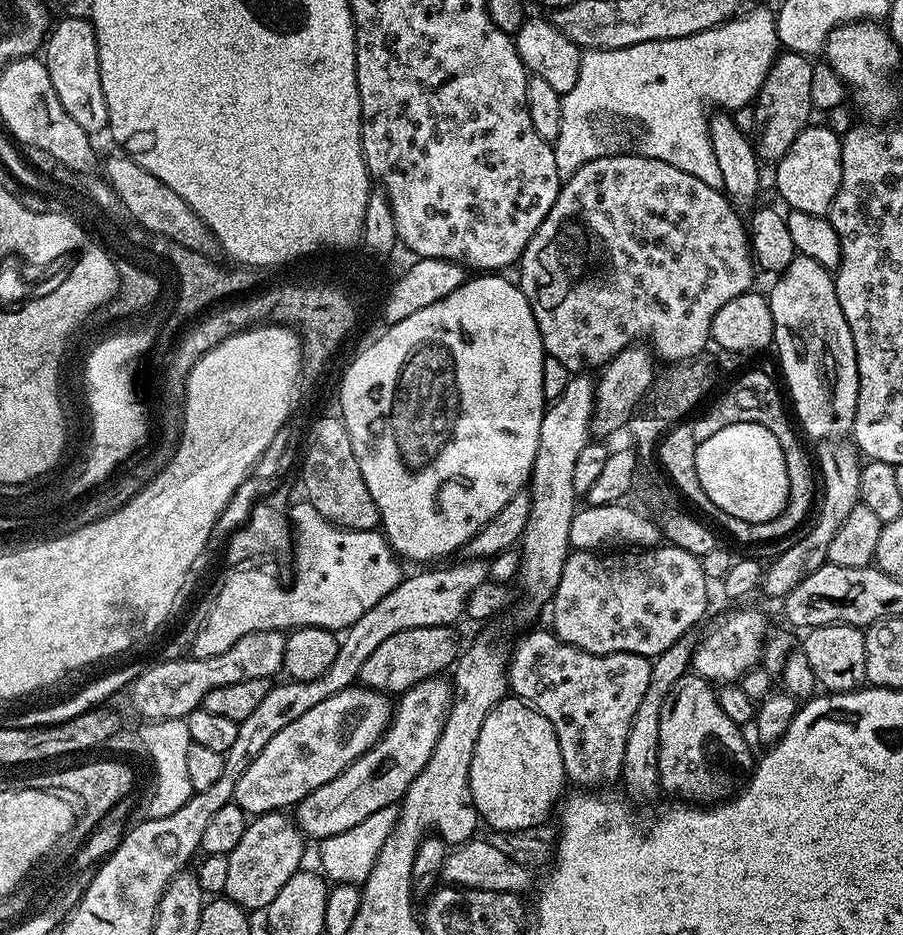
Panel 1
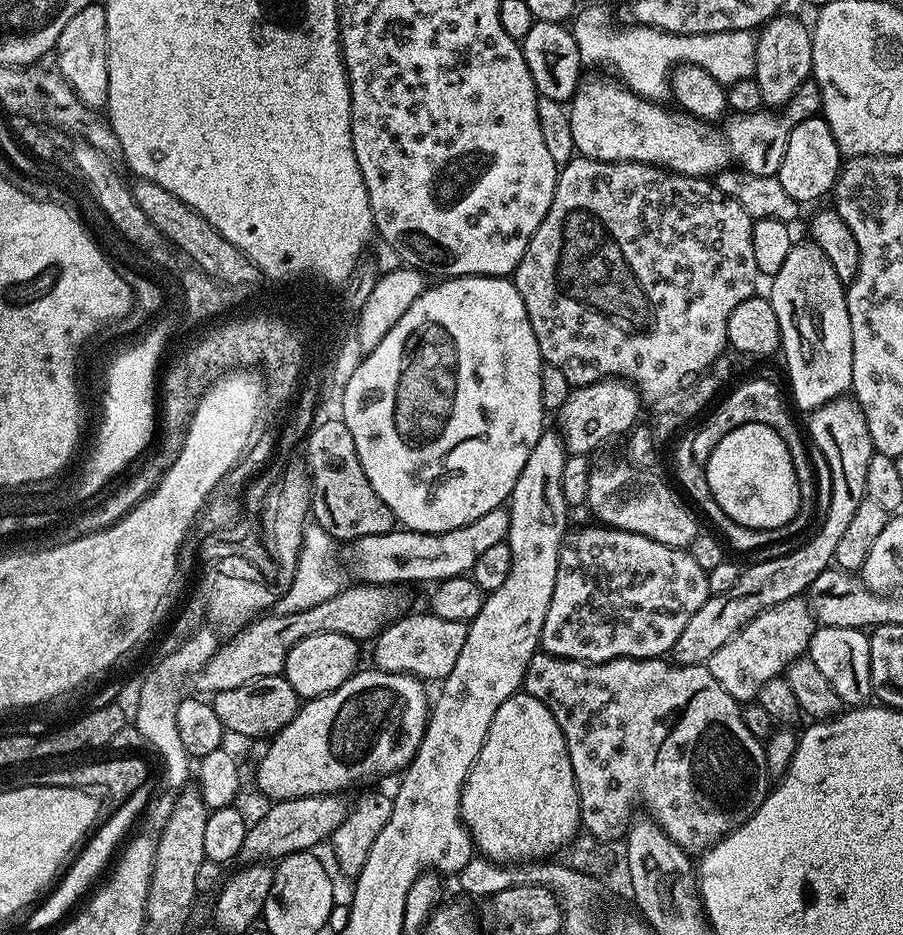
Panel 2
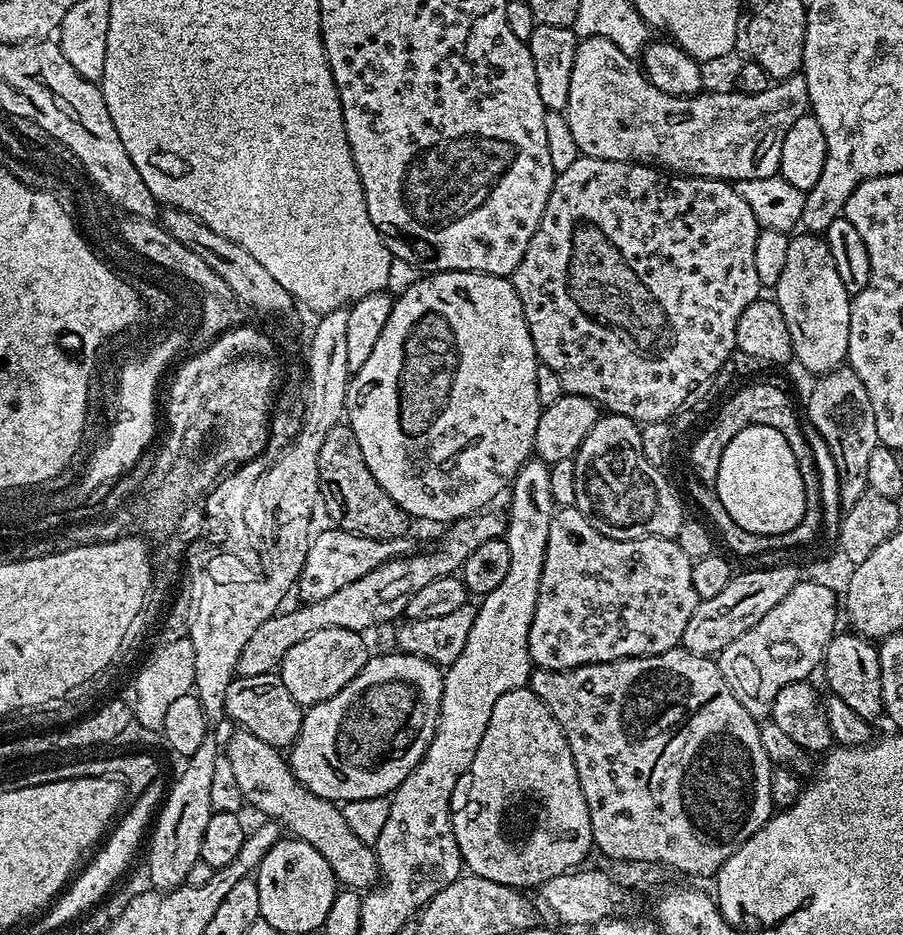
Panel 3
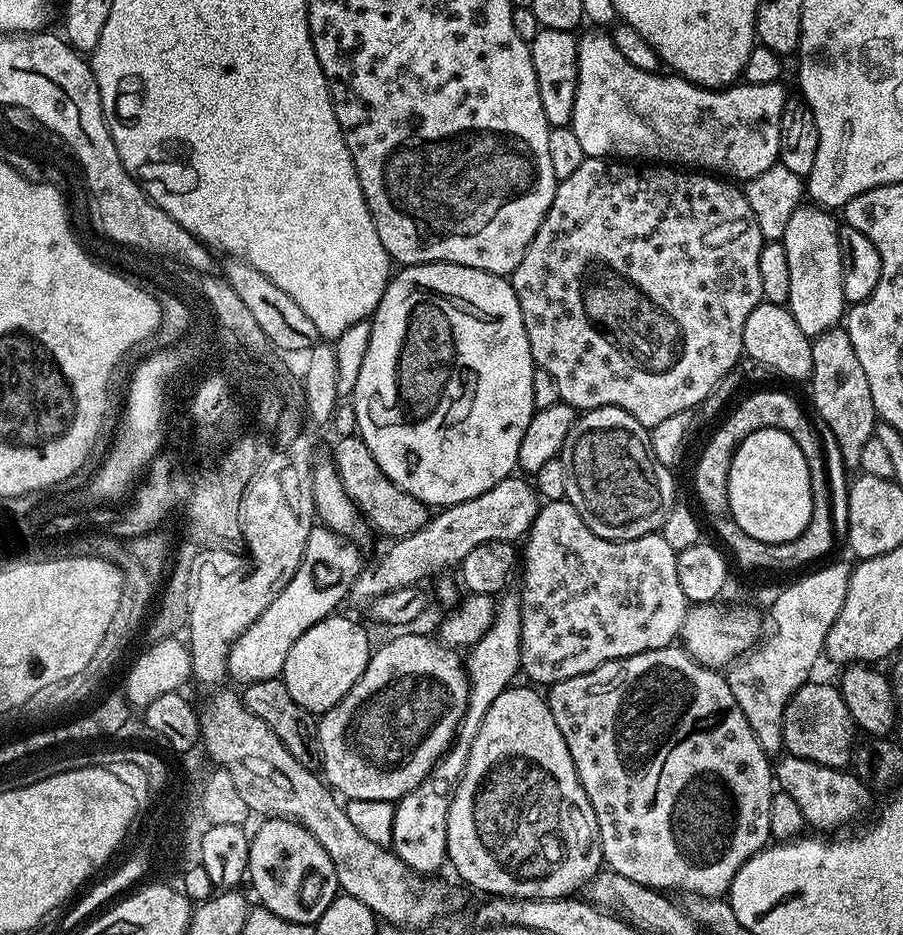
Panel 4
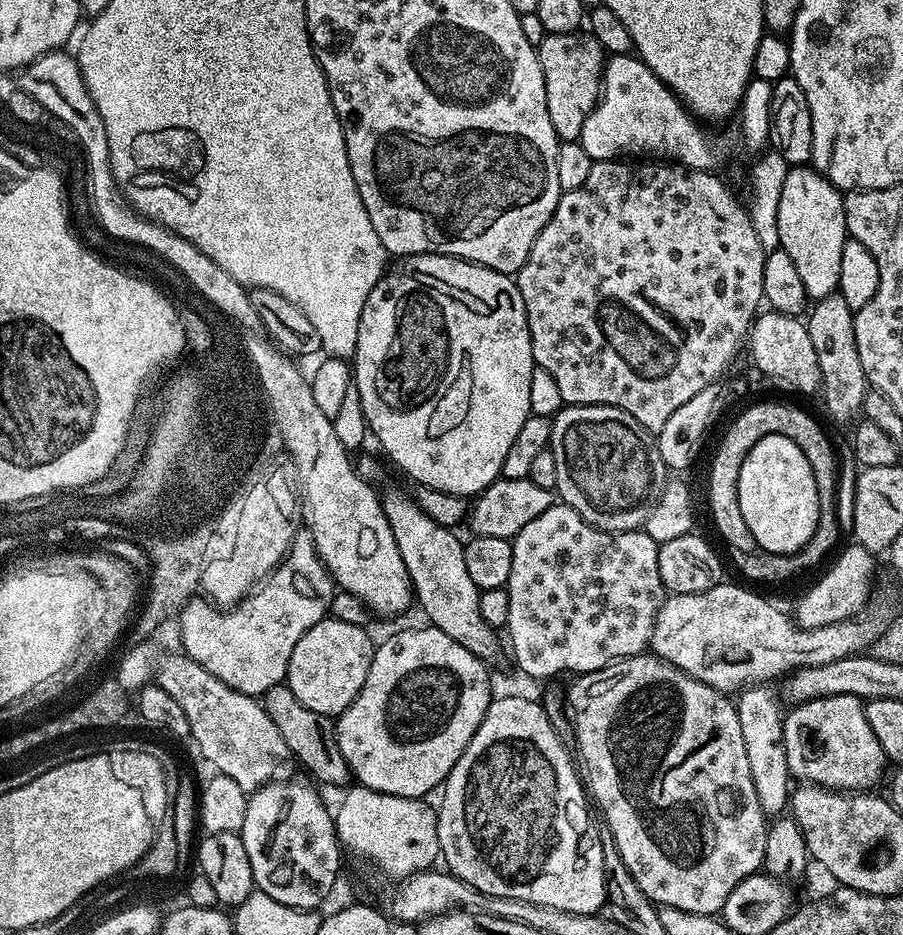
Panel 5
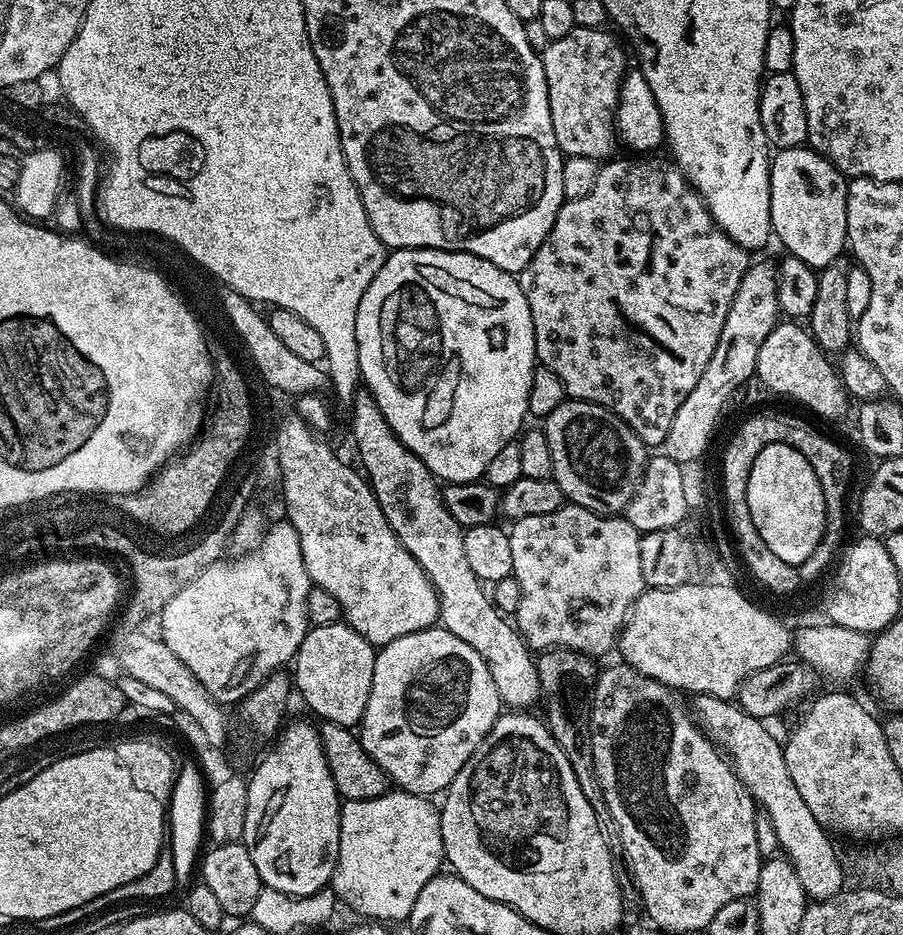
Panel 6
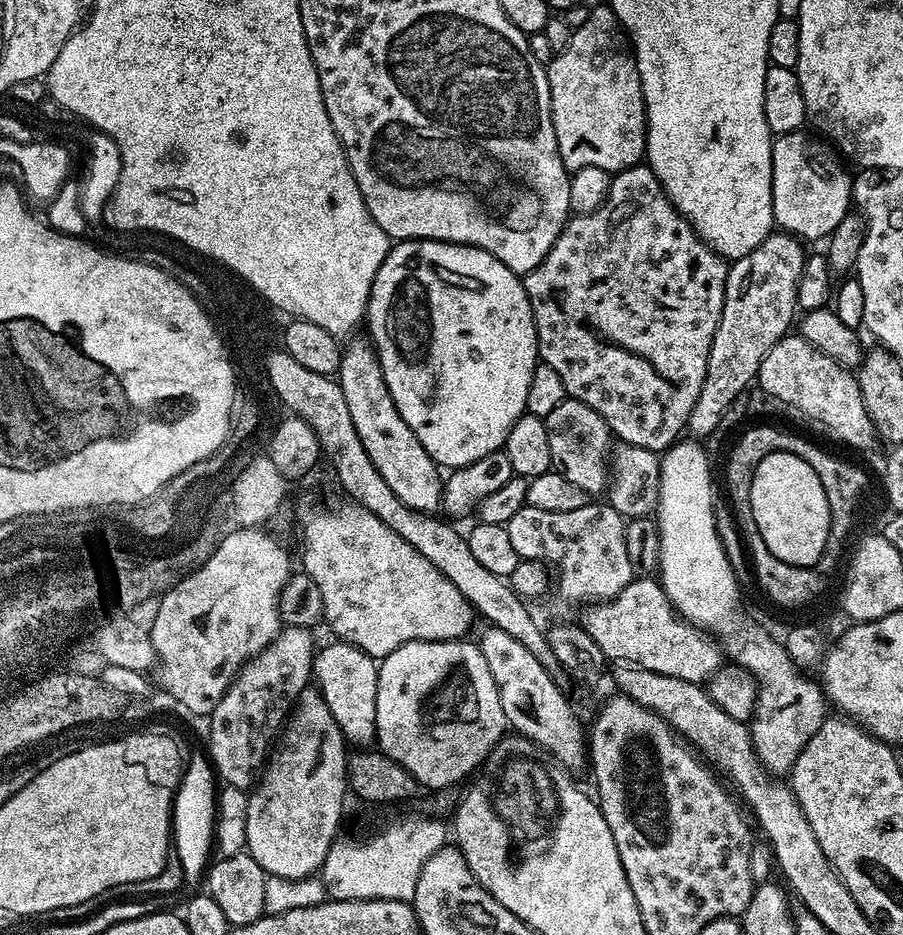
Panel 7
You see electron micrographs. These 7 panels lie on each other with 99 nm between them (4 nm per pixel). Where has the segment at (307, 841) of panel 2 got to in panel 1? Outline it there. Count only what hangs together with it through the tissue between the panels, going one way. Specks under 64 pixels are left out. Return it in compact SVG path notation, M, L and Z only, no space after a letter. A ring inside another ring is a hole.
M443 675L431 676L428 680L418 682L414 687L399 697L392 713L392 720L388 723L388 729L384 731L379 742L370 751L362 754L342 774L338 774L326 786L318 786L306 798L302 798L300 803L295 805L294 819L297 828L304 833L305 837L314 838L313 841L319 842L330 838L334 834L342 834L342 830L350 830L350 826L358 826L358 822L370 818L383 808L391 808L399 805L404 799L406 790L418 774L430 762L430 754L434 754L434 746L438 742L438 734L442 734L444 720L448 717L448 711L452 705L452 684Z

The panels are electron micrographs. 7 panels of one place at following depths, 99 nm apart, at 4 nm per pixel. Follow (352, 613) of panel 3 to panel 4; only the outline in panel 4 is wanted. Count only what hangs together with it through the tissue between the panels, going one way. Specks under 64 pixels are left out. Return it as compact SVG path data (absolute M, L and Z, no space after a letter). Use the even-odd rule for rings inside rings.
M516 474L510 475L498 482L498 486L486 490L486 494L478 494L478 498L439 509L428 524L422 526L422 530L389 543L392 545L389 546L388 553L377 562L376 568L365 567L356 577L356 581L352 583L351 599L367 602L399 588L419 585L424 582L420 580L426 579L439 568L448 568L451 564L452 567L460 565L466 554L470 554L470 550L474 550L474 546L482 542L516 542L527 537L534 518L540 513L542 500L529 481L527 484L519 478L524 479Z

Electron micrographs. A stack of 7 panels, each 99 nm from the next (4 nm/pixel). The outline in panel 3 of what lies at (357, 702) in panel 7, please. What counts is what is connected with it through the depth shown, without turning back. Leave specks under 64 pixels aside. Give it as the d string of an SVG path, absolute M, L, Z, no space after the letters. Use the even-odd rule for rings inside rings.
M327 628L318 630L318 634L310 634L290 646L282 658L278 669L278 675L290 690L294 702L302 706L311 706L318 702L326 702L326 698L334 698L342 686L346 686L362 670L362 666L368 661L370 649L364 645L365 637L354 630L342 630L341 628Z

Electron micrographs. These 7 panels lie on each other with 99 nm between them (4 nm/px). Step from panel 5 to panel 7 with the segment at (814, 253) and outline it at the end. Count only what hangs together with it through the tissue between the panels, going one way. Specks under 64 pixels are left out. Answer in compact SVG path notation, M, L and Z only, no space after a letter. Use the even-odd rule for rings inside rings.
M801 130L773 139L772 218L783 231L801 241L823 241L832 235L834 226L849 215L853 203L853 177L850 172L848 176L847 170L840 165L841 157L823 139L806 133Z

